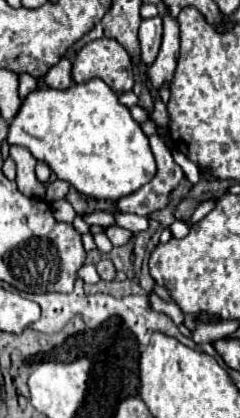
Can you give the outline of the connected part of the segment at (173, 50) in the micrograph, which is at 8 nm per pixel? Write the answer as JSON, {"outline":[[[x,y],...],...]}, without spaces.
{"outline":[[[163,16],[163,44],[159,56],[149,66],[149,80],[155,90],[161,90],[163,84],[171,84],[179,56],[179,28],[177,20]]]}

